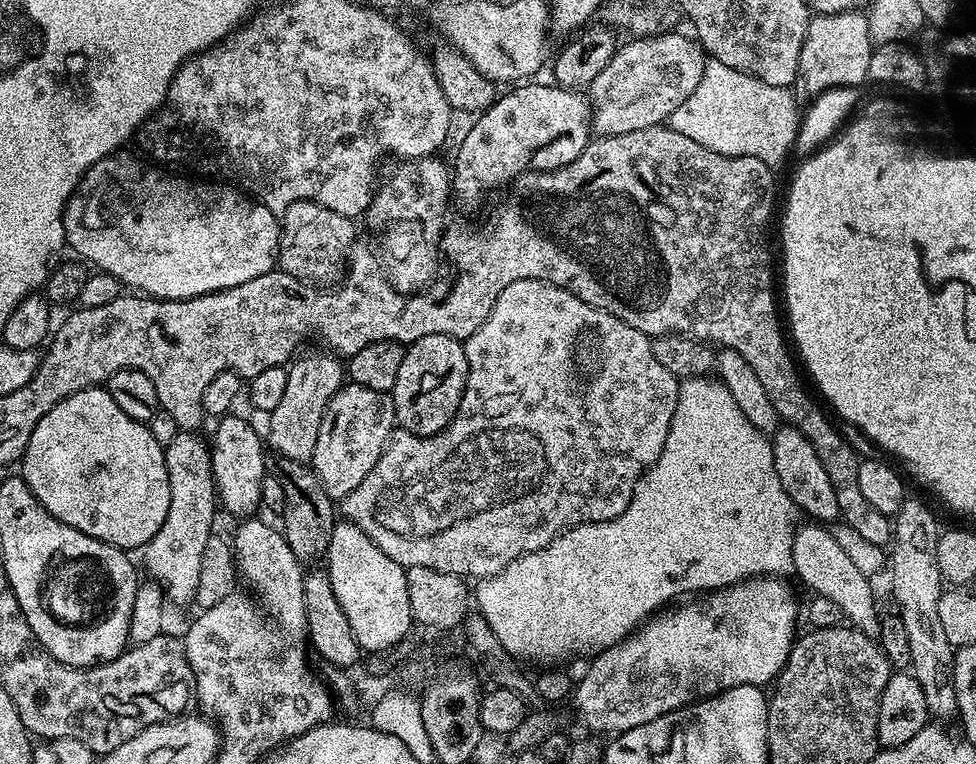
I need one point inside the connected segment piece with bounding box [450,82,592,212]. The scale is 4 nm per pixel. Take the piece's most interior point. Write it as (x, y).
(500, 146)

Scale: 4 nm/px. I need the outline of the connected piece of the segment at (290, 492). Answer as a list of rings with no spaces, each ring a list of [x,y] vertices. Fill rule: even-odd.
[[[299,460],[281,463],[280,469],[275,469],[275,476],[282,482],[284,495],[284,510],[282,513],[282,531],[294,558],[302,566],[316,564],[325,559],[330,546],[332,527],[338,523],[338,512],[334,502],[326,494],[322,482],[316,477],[311,467],[305,466]]]

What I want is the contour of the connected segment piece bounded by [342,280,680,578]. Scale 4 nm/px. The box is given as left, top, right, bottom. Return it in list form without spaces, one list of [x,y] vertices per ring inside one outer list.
[[[519,280],[510,282],[490,318],[478,326],[478,330],[463,341],[466,362],[468,363],[468,381],[464,387],[464,397],[456,417],[438,434],[433,436],[416,436],[405,428],[395,427],[388,436],[388,445],[378,458],[374,470],[354,486],[342,501],[342,516],[345,521],[358,526],[374,543],[394,562],[401,564],[405,570],[414,566],[430,566],[430,570],[442,570],[461,578],[476,576],[487,578],[506,570],[510,562],[519,556],[525,556],[539,548],[546,548],[548,543],[561,532],[577,524],[593,524],[618,518],[632,497],[640,473],[653,464],[666,446],[672,415],[676,409],[676,396],[680,392],[678,378],[658,358],[654,358],[652,340],[644,332],[634,330],[626,322],[614,318],[600,308],[582,302],[567,287],[548,284],[545,280]]]

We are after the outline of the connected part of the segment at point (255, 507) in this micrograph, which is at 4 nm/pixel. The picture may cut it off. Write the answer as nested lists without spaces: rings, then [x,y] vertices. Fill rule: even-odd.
[[[237,414],[219,417],[216,433],[210,436],[212,450],[212,473],[216,479],[216,494],[219,503],[236,518],[252,518],[261,511],[262,482],[266,475],[264,452],[266,444],[256,433],[256,428],[248,420]]]

